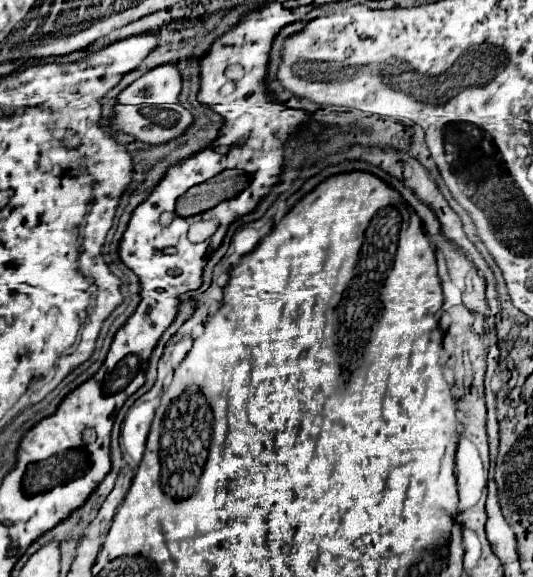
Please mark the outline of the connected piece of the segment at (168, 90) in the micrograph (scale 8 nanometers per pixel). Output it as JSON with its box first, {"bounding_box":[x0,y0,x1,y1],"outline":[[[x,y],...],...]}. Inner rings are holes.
{"bounding_box":[116,64,180,106],"outline":[[[172,64],[156,66],[142,74],[136,82],[124,88],[116,96],[116,104],[136,104],[136,106],[160,106],[174,104],[180,94],[180,72]]]}

